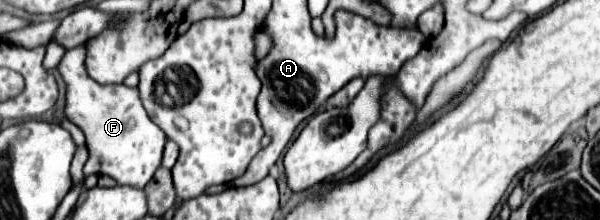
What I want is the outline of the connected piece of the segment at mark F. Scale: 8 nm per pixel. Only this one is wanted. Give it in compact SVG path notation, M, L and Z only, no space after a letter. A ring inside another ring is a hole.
M85 46L67 50L57 66L61 78L67 86L65 118L81 128L87 140L89 158L83 166L83 174L107 174L117 180L117 184L127 184L133 188L145 188L153 178L155 170L161 166L165 132L151 122L147 116L137 88L103 86L89 78L85 72Z

